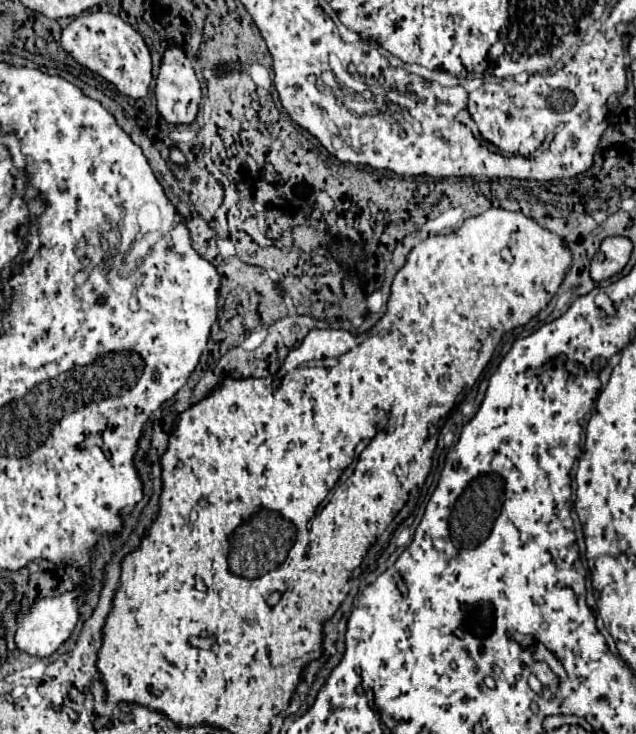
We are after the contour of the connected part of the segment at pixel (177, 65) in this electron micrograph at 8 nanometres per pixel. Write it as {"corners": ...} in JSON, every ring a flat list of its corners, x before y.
{"corners":[[169,41,169,47,165,49,165,53,161,57,161,69,157,75,154,97,157,97,159,113,169,123,191,123,197,115,199,101,201,101,201,85,195,77,189,57,185,55,185,49,173,41]]}

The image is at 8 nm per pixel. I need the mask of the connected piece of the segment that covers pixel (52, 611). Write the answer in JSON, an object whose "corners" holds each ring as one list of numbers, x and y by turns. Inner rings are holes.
{"corners":[[79,591,63,593,59,597,39,599,33,605,25,605,17,613,17,631,15,631,15,645,35,657,49,657,57,651,57,647,71,635,77,619,79,619]]}

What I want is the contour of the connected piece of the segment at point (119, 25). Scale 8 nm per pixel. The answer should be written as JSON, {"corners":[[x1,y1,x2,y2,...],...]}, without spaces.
{"corners":[[99,11,99,28,94,32,93,13,85,13,77,17,69,27,63,29,61,45,71,57,75,57,79,63,89,67,91,71,99,73,121,93,133,99,141,99,147,95,149,83,151,83,149,49,143,37,129,23,125,23,119,15]]}

